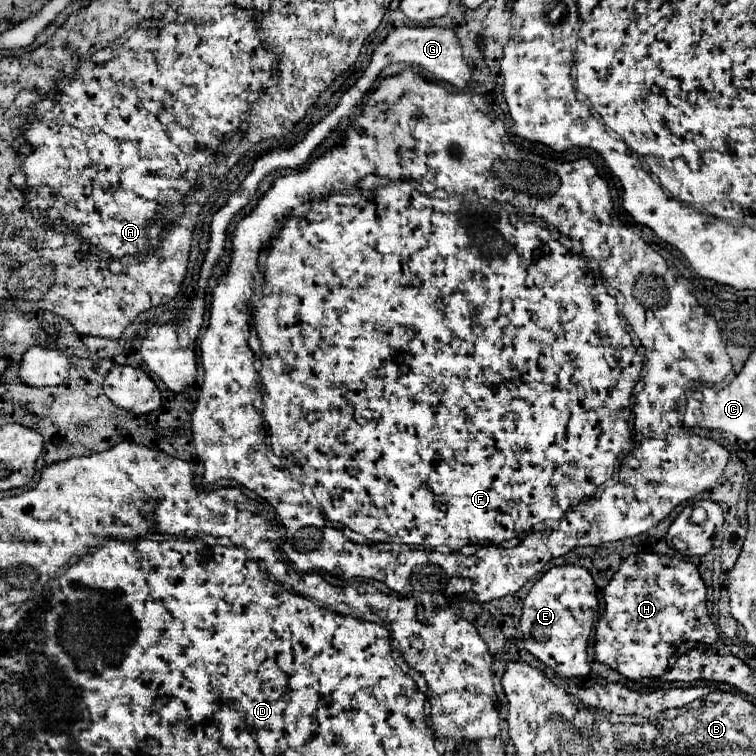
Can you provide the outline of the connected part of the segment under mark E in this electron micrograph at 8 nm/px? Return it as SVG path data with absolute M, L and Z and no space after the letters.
M553 566L533 584L523 602L521 630L525 650L559 678L585 678L589 674L587 646L597 620L599 596L591 574L581 566Z

